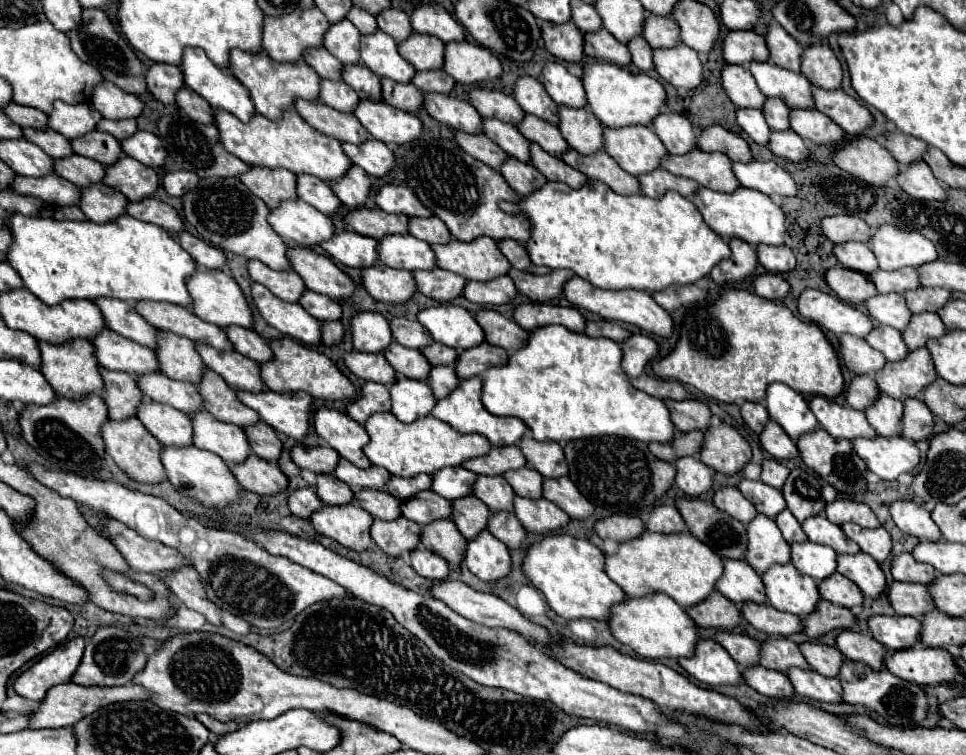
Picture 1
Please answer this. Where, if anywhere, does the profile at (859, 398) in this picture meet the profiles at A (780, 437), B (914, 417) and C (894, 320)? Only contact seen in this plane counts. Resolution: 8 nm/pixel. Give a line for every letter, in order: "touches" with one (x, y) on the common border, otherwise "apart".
A: apart
B: apart
C: apart

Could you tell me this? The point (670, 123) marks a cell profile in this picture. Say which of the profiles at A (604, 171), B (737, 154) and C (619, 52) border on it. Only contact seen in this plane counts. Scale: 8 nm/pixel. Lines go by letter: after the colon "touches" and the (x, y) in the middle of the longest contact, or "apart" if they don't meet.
A: apart
B: touches (697, 139)
C: apart

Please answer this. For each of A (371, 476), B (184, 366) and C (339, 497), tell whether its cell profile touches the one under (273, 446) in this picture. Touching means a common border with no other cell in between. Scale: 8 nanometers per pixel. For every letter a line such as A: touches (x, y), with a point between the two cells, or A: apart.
A: apart
B: apart
C: apart

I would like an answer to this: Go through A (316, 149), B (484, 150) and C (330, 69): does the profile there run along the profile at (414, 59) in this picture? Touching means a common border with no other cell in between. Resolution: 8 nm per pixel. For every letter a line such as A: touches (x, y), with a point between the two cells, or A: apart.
A: apart
B: apart
C: apart

